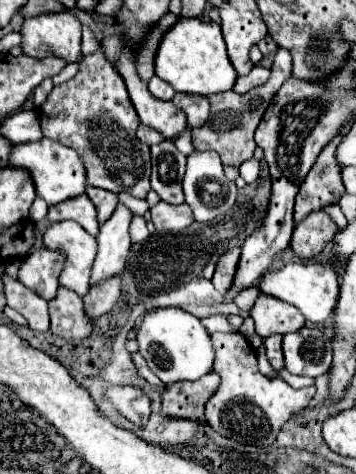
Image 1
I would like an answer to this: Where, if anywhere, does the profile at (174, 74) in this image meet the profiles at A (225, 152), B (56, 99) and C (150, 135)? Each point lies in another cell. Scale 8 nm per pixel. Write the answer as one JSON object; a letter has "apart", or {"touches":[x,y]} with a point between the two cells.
{"A":{"touches":[219,91]},"B":"apart","C":"apart"}

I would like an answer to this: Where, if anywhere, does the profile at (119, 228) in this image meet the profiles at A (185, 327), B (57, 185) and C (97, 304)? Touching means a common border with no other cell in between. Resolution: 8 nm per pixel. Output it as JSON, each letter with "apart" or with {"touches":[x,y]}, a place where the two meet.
{"A":"apart","B":"apart","C":{"touches":[105,279]}}

